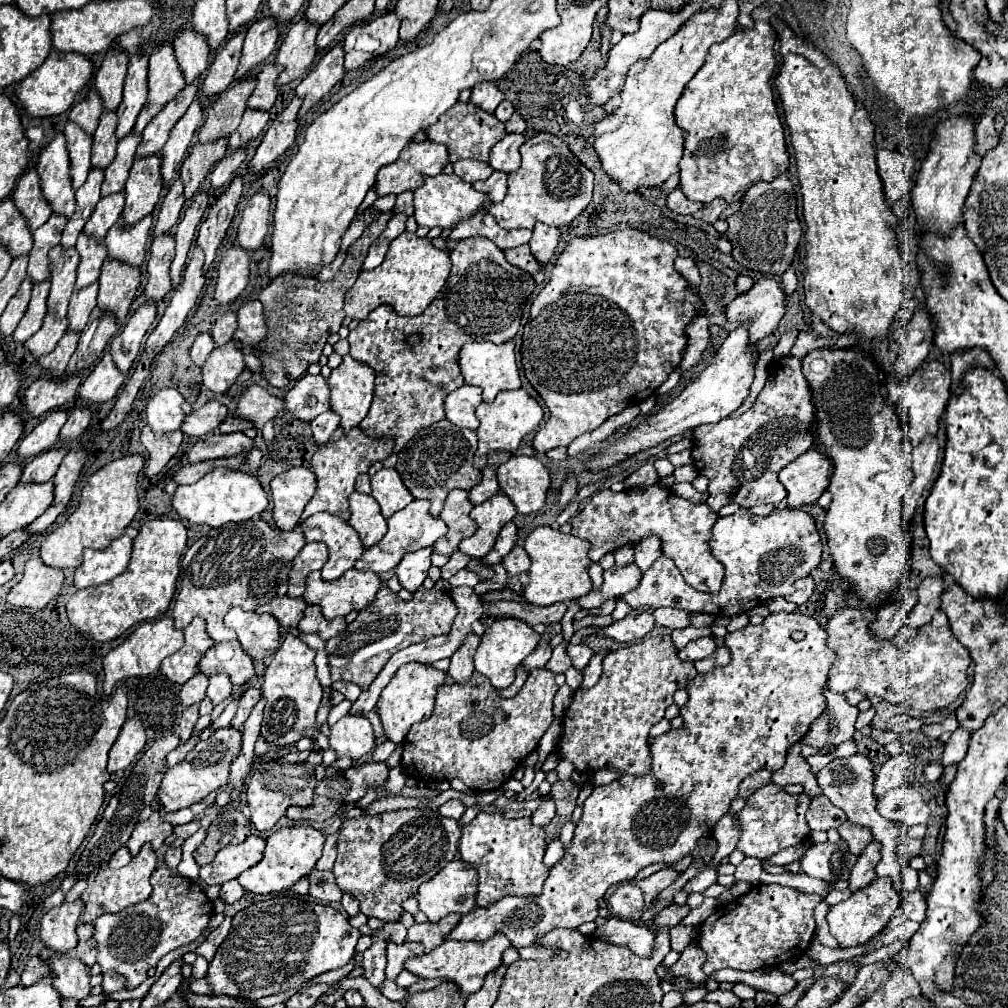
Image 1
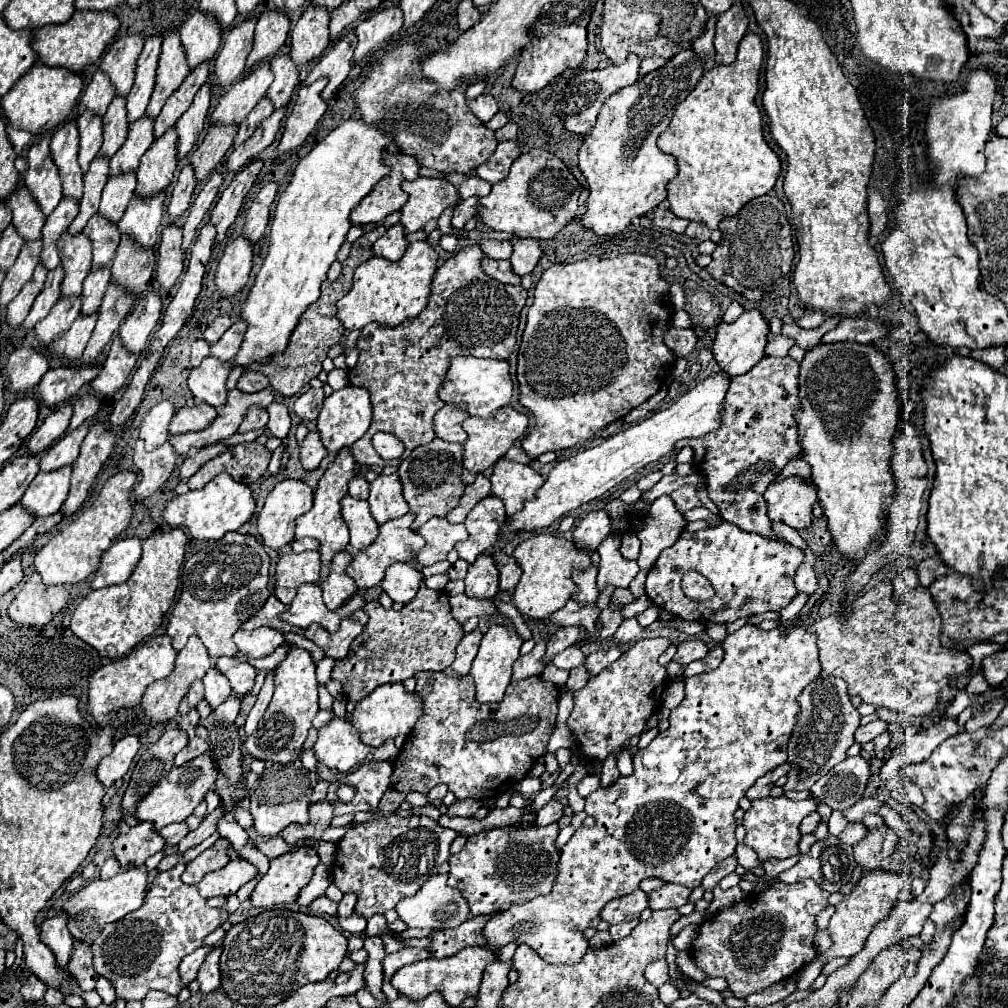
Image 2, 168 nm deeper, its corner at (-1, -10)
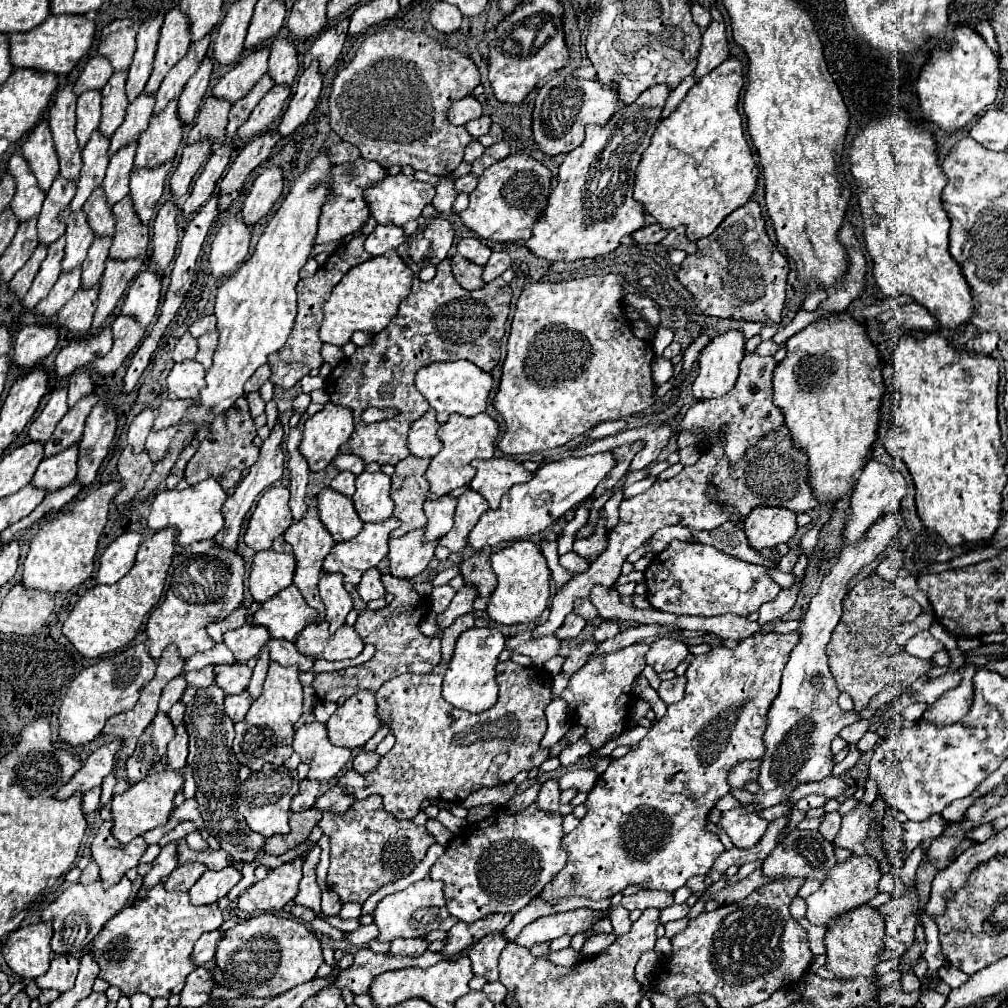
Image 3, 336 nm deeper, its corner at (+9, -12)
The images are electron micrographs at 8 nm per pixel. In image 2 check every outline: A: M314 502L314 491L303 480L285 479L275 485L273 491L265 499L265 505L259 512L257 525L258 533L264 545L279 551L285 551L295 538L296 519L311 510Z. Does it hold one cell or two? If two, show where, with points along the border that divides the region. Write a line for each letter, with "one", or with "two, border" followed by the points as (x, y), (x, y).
A: one

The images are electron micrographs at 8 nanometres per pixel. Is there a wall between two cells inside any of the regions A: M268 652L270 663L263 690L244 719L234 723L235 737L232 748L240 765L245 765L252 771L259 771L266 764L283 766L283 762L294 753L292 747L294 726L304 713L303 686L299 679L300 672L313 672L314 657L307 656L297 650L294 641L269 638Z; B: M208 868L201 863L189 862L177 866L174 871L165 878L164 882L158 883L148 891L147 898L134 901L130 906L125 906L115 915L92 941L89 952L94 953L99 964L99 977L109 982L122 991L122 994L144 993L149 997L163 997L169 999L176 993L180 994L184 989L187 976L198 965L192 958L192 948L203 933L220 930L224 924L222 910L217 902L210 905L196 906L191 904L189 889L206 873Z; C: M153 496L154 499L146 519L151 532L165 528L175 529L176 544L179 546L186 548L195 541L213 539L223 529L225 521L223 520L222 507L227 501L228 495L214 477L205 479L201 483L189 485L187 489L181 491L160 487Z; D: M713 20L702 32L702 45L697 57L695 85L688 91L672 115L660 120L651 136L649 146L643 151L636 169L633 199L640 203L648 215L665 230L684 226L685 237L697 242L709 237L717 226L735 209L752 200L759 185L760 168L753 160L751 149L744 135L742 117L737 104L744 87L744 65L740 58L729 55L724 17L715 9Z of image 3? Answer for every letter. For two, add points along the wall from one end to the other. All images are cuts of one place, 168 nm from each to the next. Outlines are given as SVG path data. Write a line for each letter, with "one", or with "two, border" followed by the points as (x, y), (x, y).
A: two, border (270, 661), (276, 661), (281, 665), (291, 664), (299, 672)
B: two, border (164, 882), (163, 886), (170, 892), (187, 892)
C: one
D: two, border (729, 56), (713, 68), (697, 81)

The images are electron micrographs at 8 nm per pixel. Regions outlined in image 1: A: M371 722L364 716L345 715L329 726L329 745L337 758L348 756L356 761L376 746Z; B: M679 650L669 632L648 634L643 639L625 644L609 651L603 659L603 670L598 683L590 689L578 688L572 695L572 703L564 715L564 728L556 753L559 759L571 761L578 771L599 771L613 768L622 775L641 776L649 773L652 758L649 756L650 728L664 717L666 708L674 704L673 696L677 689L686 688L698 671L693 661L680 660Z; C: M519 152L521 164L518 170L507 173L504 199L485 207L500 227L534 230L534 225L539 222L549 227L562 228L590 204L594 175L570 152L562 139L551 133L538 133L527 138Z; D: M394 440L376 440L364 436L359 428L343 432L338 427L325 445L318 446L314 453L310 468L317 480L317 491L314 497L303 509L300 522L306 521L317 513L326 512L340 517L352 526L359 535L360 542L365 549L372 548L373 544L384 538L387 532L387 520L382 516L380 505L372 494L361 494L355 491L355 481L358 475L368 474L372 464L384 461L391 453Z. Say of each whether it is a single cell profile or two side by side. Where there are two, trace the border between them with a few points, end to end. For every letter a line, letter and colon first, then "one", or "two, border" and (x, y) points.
A: one
B: one
C: one
D: two, border (354, 489), (347, 497), (350, 514), (347, 522)

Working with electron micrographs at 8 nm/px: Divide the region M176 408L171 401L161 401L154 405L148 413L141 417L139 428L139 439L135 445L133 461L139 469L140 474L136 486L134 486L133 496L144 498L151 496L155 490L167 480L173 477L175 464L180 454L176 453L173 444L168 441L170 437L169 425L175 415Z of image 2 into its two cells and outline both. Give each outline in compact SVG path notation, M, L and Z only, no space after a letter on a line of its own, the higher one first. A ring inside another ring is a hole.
M161 401L141 417L139 437L145 442L146 450L153 451L161 447L170 437L169 425L176 408L171 401Z
M139 438L135 445L133 461L140 474L134 486L133 496L140 498L151 496L159 486L166 484L167 480L173 477L179 456L170 441L149 451L146 450L145 442Z

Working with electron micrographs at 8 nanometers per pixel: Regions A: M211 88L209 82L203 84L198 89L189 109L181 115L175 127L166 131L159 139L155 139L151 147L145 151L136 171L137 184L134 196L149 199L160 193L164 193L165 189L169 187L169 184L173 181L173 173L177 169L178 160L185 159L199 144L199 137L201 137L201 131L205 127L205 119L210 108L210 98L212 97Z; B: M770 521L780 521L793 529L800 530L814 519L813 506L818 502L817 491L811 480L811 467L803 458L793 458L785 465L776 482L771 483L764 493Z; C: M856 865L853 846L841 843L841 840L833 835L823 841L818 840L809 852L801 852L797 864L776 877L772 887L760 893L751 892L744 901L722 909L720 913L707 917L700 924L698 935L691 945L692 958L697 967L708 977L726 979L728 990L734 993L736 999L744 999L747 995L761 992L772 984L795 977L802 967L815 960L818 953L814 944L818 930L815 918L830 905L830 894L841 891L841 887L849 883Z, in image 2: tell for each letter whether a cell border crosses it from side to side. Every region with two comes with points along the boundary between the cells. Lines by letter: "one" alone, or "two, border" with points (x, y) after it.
A: two, border (175, 128), (175, 146), (178, 159)
B: two, border (810, 480), (797, 475), (791, 475), (776, 481)
C: two, border (776, 880), (792, 883), (810, 877), (830, 893)

